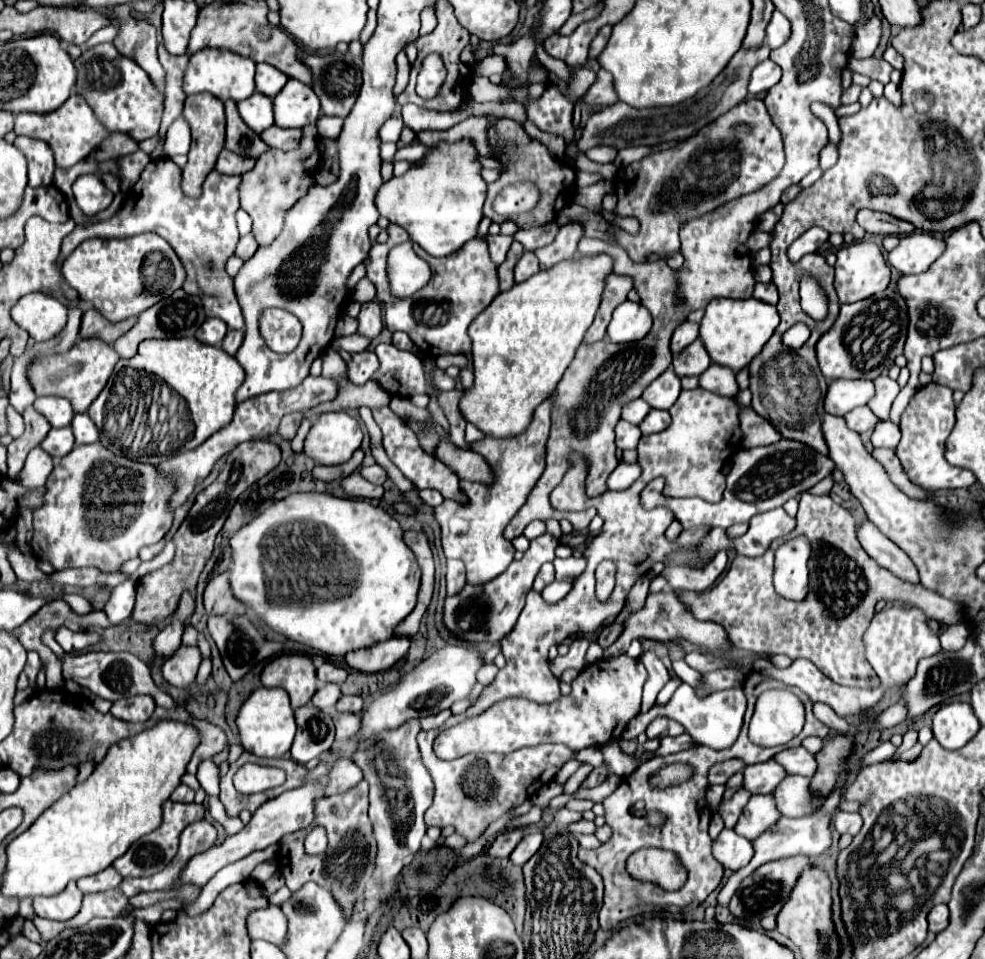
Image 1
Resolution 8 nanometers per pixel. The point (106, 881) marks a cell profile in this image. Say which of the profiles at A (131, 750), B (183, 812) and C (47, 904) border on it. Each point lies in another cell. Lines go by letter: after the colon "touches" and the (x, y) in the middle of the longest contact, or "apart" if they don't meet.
A: touches (94, 874)
B: touches (117, 871)
C: touches (79, 888)

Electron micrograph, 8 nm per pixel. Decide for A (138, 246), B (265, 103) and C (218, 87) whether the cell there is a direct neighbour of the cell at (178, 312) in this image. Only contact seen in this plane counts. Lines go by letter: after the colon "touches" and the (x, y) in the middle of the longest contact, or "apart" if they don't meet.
A: touches (158, 301)
B: apart
C: apart

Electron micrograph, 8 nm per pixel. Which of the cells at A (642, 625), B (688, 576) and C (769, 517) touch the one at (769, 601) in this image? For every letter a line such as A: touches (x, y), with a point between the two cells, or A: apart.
A: touches (705, 619)
B: touches (703, 590)
C: touches (769, 544)

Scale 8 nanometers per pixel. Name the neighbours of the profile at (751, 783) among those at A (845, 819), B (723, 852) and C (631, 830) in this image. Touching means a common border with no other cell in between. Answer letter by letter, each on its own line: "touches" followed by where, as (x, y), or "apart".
A: apart
B: apart
C: touches (759, 762)

